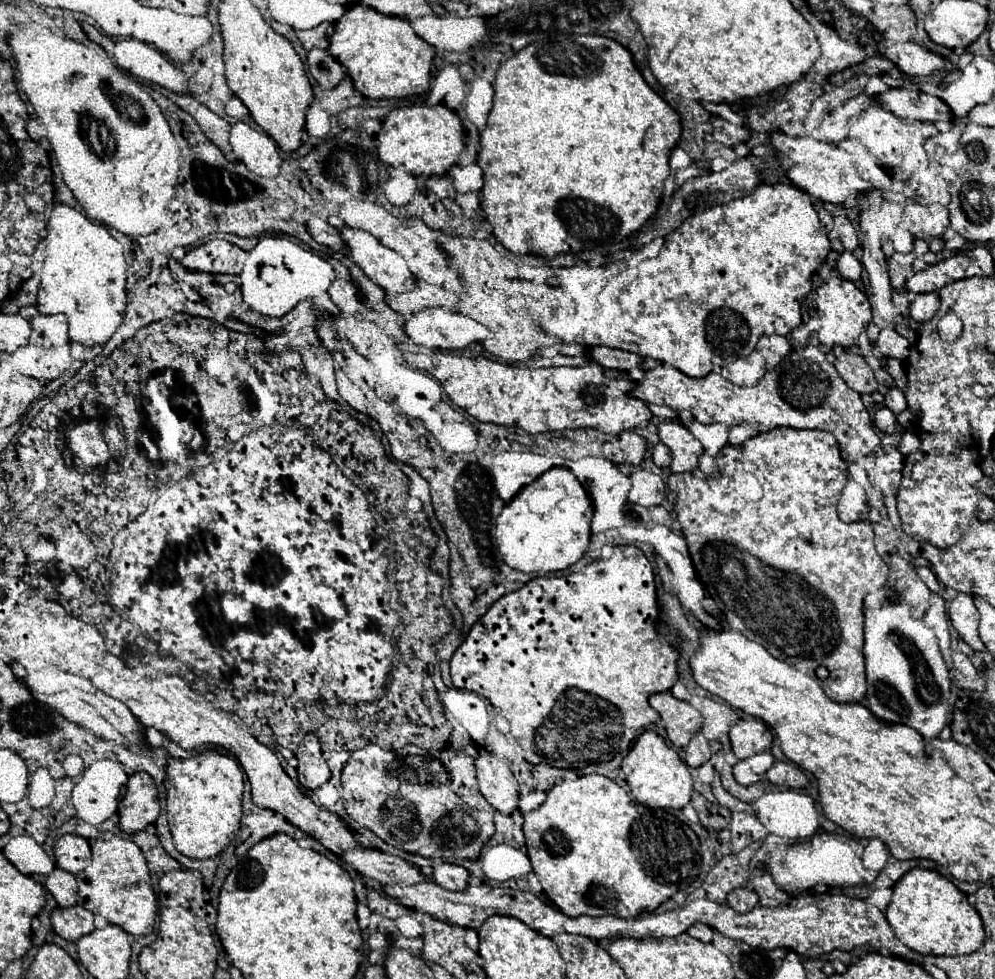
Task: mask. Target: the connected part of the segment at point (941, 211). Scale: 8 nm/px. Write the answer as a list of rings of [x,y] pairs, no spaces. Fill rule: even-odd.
[[[914,200],[906,202],[902,212],[902,224],[914,238],[932,238],[938,236],[948,226],[948,208],[940,204],[920,206]]]

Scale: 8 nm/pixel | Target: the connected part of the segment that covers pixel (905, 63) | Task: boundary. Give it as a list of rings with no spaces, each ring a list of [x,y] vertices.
[[[896,42],[890,44],[884,50],[884,56],[888,60],[894,62],[894,66],[906,74],[906,76],[926,76],[932,70],[940,68],[944,58],[930,52],[930,50],[922,50],[918,44],[914,42]]]

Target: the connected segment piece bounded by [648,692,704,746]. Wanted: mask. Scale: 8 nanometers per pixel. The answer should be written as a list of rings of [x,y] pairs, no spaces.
[[[654,692],[648,702],[660,716],[660,722],[666,730],[666,738],[674,746],[688,744],[692,732],[698,730],[704,722],[704,716],[696,708],[692,708],[688,702],[674,698],[668,692]]]

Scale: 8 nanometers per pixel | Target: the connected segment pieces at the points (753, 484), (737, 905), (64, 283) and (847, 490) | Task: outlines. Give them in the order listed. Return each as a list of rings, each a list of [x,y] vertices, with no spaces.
[[[738,472],[736,476],[734,476],[734,490],[740,494],[740,496],[744,496],[746,500],[758,500],[758,498],[762,498],[762,488],[760,488],[760,484],[754,480],[754,476],[752,474],[748,474],[748,472]]]
[[[738,888],[738,890],[732,890],[728,894],[728,904],[736,910],[736,912],[746,912],[750,910],[752,906],[758,904],[758,894],[750,888]]]
[[[56,204],[50,210],[50,222],[46,226],[48,234],[44,238],[44,264],[38,270],[40,290],[38,290],[38,312],[40,314],[64,314],[68,318],[70,338],[86,344],[106,344],[108,338],[120,328],[124,320],[126,308],[126,260],[122,254],[122,246],[114,240],[108,226],[90,220],[76,208],[68,208],[66,204]]]
[[[848,480],[846,486],[842,488],[842,494],[838,500],[838,518],[842,522],[866,520],[868,510],[870,510],[870,506],[864,496],[864,490],[854,480]]]

